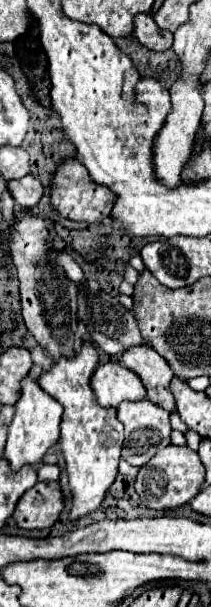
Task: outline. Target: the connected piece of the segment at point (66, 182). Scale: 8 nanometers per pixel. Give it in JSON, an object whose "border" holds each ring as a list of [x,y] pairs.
{"border":[[[69,159],[59,165],[55,173],[55,183],[51,187],[51,203],[53,207],[71,221],[85,221],[85,223],[97,223],[107,217],[111,217],[111,209],[115,205],[117,195],[103,185],[97,185],[91,177],[85,165],[81,165],[77,159]]]}

